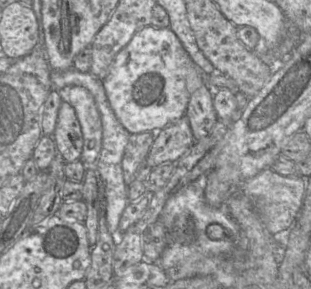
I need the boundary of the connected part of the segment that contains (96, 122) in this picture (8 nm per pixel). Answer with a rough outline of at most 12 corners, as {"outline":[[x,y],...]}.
{"outline":[[72,86],[68,103],[83,134],[80,161],[93,168],[102,120],[93,95]]}

